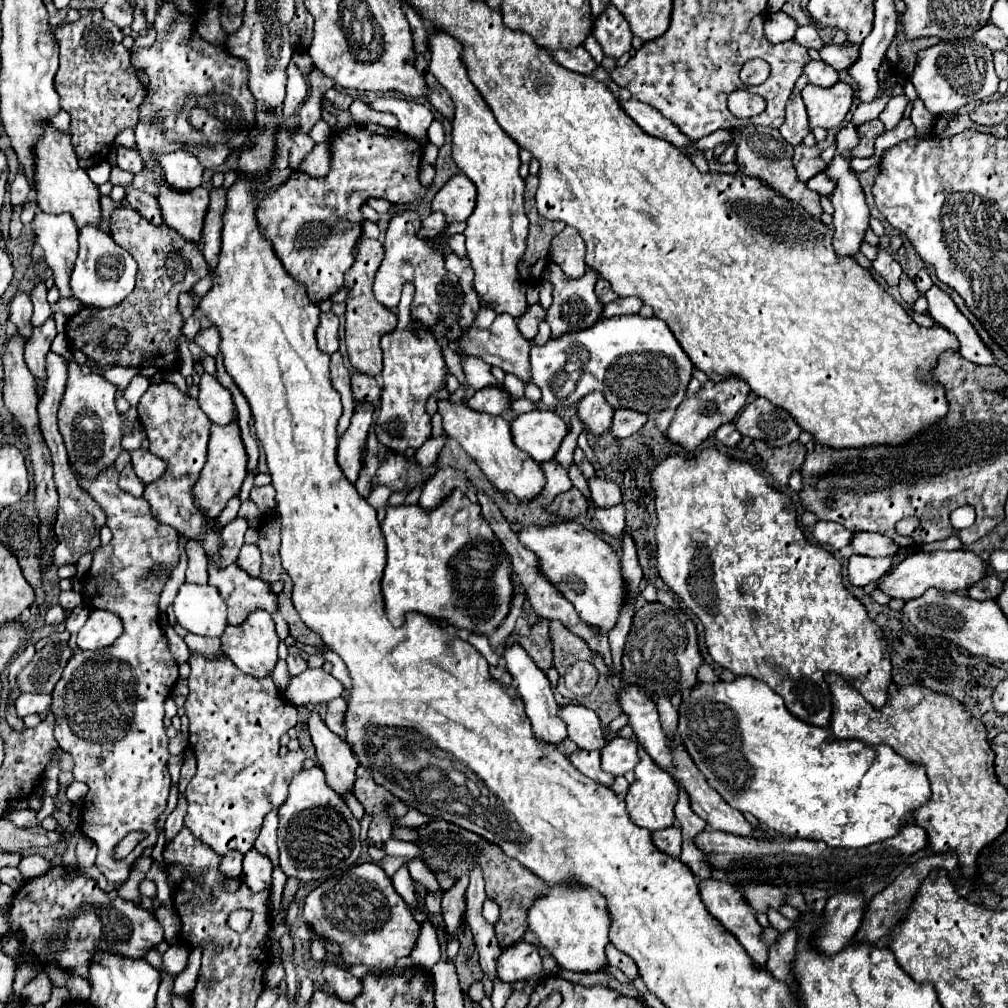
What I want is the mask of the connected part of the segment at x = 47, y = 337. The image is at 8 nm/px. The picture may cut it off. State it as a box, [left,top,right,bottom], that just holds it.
[24,317,56,398]

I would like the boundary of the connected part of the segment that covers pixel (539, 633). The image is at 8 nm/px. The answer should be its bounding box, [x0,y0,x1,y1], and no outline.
[504,618,552,670]

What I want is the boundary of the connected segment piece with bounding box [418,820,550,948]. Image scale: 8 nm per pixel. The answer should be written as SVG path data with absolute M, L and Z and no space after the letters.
M434 820L428 826L418 828L420 842L418 848L424 850L424 862L430 868L440 868L448 872L454 878L460 878L462 874L468 874L474 864L480 864L484 870L484 880L486 880L486 894L490 900L494 900L500 906L500 920L496 924L496 938L502 948L508 948L522 940L522 934L528 930L526 922L526 910L532 906L532 902L538 896L548 894L550 886L534 876L528 868L524 868L520 862L508 858L500 846L486 842L478 834L472 834L468 830L462 830L458 826L448 824L446 820Z

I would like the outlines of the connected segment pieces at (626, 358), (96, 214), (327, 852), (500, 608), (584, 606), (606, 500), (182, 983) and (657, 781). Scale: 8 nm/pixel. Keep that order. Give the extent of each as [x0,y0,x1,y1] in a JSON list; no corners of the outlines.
[[530,314,694,414],[36,126,100,230],[278,766,362,882],[382,490,514,636],[518,522,628,632],[588,476,622,508],[172,946,202,1000],[626,748,678,832]]

